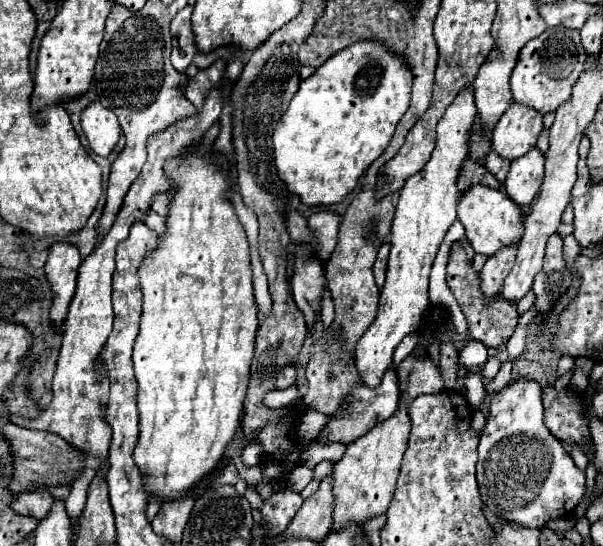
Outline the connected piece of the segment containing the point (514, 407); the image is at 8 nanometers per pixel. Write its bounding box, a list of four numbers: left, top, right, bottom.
[477,379,585,527]

